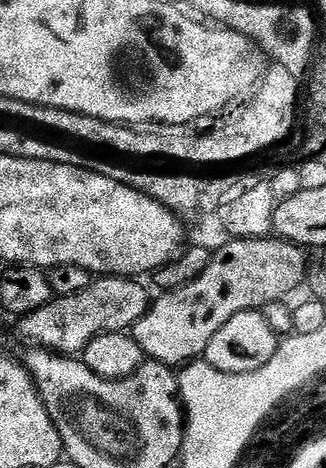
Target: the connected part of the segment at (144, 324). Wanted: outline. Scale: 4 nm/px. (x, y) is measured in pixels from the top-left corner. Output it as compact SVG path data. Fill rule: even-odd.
M288 240L227 241L212 253L210 266L186 286L166 292L149 303L148 312L133 328L130 335L138 342L145 357L169 366L187 365L203 357L206 346L230 318L239 312L263 310L270 302L284 300L304 280L308 272L305 249Z

